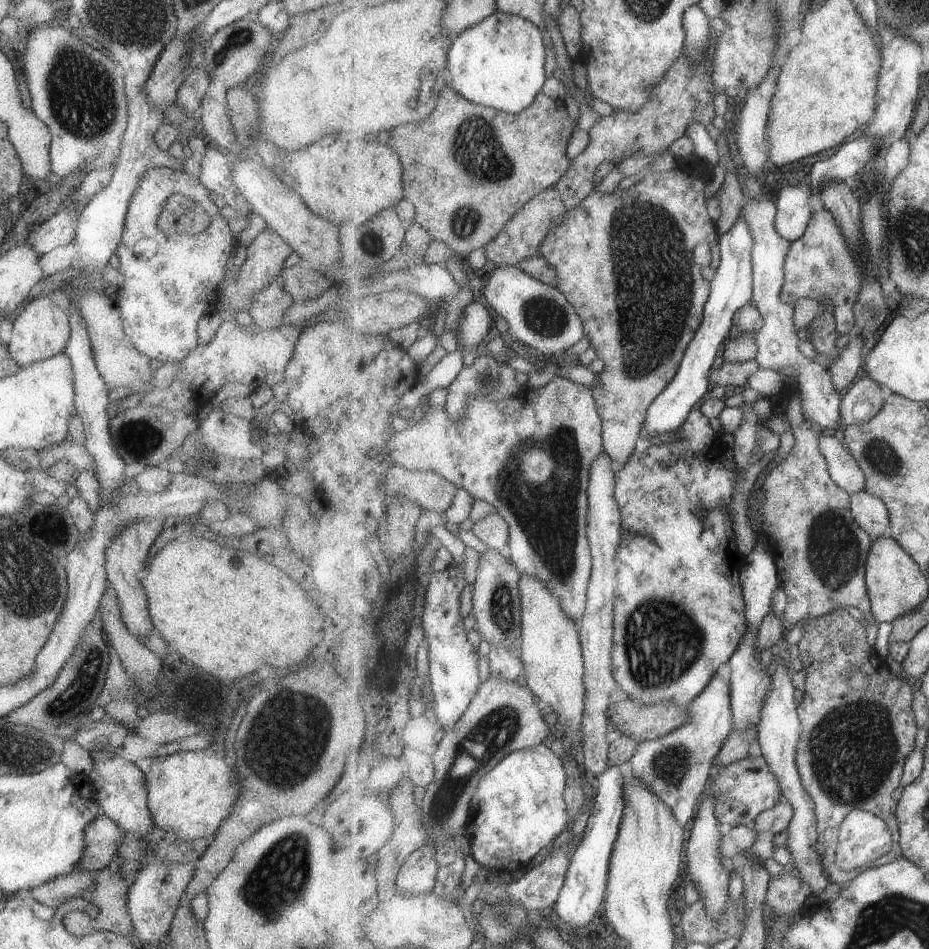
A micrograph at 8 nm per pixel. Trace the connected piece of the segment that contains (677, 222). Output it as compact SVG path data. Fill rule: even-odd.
M693 155L689 159L679 161L679 163L670 171L661 171L652 175L645 176L645 179L629 187L628 189L617 190L613 193L599 192L595 189L579 207L570 211L565 217L563 223L551 232L544 243L541 245L540 252L558 272L557 288L566 294L571 304L578 311L578 315L584 324L584 334L590 338L590 347L597 352L596 369L599 373L600 383L591 385L592 392L596 394L598 401L598 411L604 422L603 440L604 450L607 455L613 457L615 462L621 465L630 459L635 452L637 440L642 436L644 422L648 414L649 407L653 401L672 383L675 375L680 370L680 364L688 350L689 343L692 342L696 332L700 330L701 323L704 320L704 312L709 297L712 294L711 272L720 265L720 232L718 231L717 220L709 216L707 210L707 196L705 188L711 180L711 168L704 164L699 157ZM699 244L708 244L711 252L709 268L697 264L693 258L693 252Z

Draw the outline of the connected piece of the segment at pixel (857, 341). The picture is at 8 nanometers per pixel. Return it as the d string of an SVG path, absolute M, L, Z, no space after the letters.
M850 335L848 345L841 350L840 357L829 368L831 382L837 391L847 388L857 378L859 368L862 368L861 365L864 363L861 358L863 346L865 346L865 339L861 335Z

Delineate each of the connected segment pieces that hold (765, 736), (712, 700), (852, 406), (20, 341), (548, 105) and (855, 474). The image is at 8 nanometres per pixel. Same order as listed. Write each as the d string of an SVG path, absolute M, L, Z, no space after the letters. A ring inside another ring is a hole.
M779 664L775 670L773 688L765 700L762 710L762 719L757 728L757 738L761 745L762 755L767 759L770 771L777 777L782 794L794 808L794 817L787 828L789 837L786 848L791 852L793 863L800 872L801 880L807 883L812 890L812 895L818 896L829 886L830 876L824 869L824 864L818 853L818 822L815 810L816 804L813 797L807 792L803 784L799 767L796 761L798 744L802 735L802 722L798 713L798 702L796 700L796 690L791 682L793 672L789 666Z
M715 675L709 686L687 705L688 715L690 716L688 723L682 724L673 732L669 732L662 737L638 743L635 754L629 760L628 772L630 775L645 781L648 787L653 789L653 792L657 793L665 801L665 804L673 809L676 817L685 827L689 827L696 818L698 814L697 800L704 798L707 794L706 788L711 782L711 768L713 768L714 760L724 742L734 730L731 689L730 681L725 682L723 678Z
M873 379L857 381L842 397L842 421L849 426L866 423L875 416L887 400L883 400L883 388Z
M47 297L28 302L12 321L12 335L6 345L11 360L21 368L61 353L70 337L68 315Z
M451 85L443 86L440 92L440 100L437 103L437 112L433 112L433 116L429 116L429 120L425 120L425 124L405 123L401 128L393 130L393 138L391 138L391 148L397 150L397 154L401 157L402 164L405 168L405 192L404 198L410 200L417 207L416 221L421 223L433 236L433 239L441 239L446 242L457 255L461 253L473 252L475 248L486 247L491 243L495 236L501 234L505 227L508 226L512 218L525 206L530 200L533 200L537 194L541 194L557 184L561 177L569 170L572 160L567 156L567 144L573 136L577 123L569 116L565 102L559 100L551 100L549 96L545 96L542 92L537 95L535 102L520 113L510 113L493 107L488 107L472 100L466 99L460 92L457 92ZM463 160L481 160L481 176L473 172L473 168L465 166Z
M822 432L820 447L828 459L833 480L851 496L866 488L866 474L846 443L831 433Z

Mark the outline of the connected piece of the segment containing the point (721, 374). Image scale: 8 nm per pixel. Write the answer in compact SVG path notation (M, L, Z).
M756 358L729 364L724 361L719 369L713 370L710 374L712 391L718 393L725 387L735 387L740 390L745 384L749 384L750 376L761 368L762 366Z

